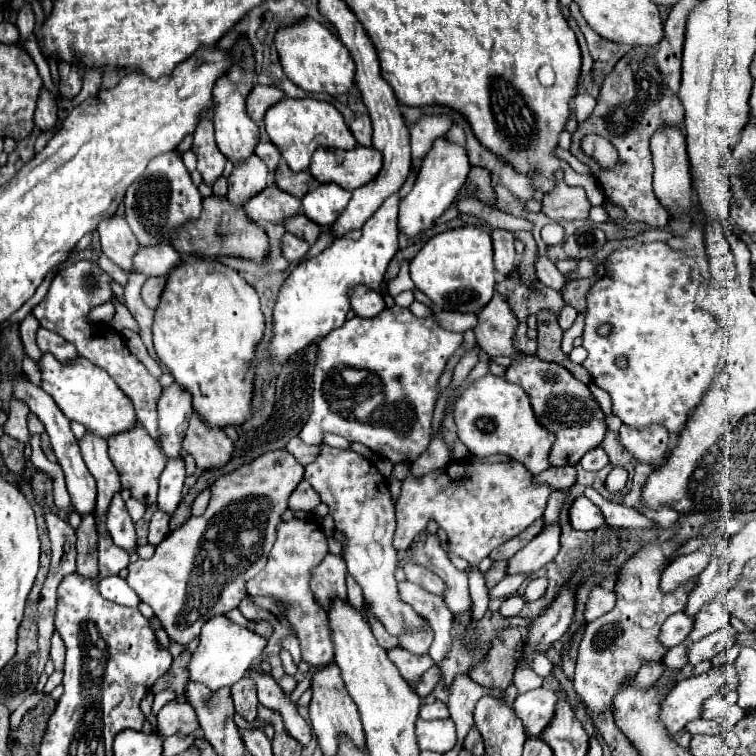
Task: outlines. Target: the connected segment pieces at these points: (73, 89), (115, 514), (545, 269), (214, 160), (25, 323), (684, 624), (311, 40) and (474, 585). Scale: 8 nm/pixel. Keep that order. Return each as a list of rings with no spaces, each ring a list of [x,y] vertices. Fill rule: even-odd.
[[[59,63],[59,73],[61,73],[61,83],[59,83],[61,97],[73,99],[79,93],[79,89],[81,89],[79,69],[69,65],[69,63]]]
[[[119,493],[113,495],[113,499],[109,503],[109,509],[107,509],[107,531],[113,537],[115,545],[129,551],[131,563],[139,559],[137,553],[135,553],[135,547],[137,547],[137,543],[135,543],[135,539],[137,539],[135,527],[133,527],[133,521],[131,521]]]
[[[535,255],[535,273],[537,273],[537,279],[553,289],[563,289],[565,287],[565,279],[563,275],[559,273],[559,269],[555,267],[555,263],[551,259],[547,259],[545,255]]]
[[[207,117],[197,125],[195,141],[191,147],[199,159],[197,171],[203,175],[205,183],[213,185],[213,181],[223,173],[225,169],[225,155],[217,149],[215,137],[213,137],[213,121]]]
[[[29,313],[29,315],[21,321],[21,327],[19,327],[19,331],[21,331],[21,339],[23,339],[23,345],[25,345],[27,353],[29,353],[35,361],[41,357],[41,351],[37,349],[37,343],[35,343],[35,333],[37,333],[37,329],[39,329],[39,325],[37,325],[33,313]]]
[[[685,611],[675,613],[675,615],[671,615],[671,617],[663,623],[659,641],[661,641],[667,649],[671,649],[671,647],[679,645],[679,643],[691,633],[691,629],[693,629],[693,617],[689,617]]]
[[[297,21],[293,29],[277,31],[275,47],[277,47],[285,75],[301,89],[335,95],[335,93],[345,93],[349,87],[353,87],[355,63],[349,51],[345,49],[345,45],[341,45],[339,37],[333,31],[329,31],[325,25],[321,25],[319,21],[317,23]]]
[[[478,567],[473,568],[468,573],[469,592],[473,604],[476,607],[473,610],[473,617],[476,621],[480,620],[488,609],[489,594],[488,588],[485,585],[484,575],[480,572]]]

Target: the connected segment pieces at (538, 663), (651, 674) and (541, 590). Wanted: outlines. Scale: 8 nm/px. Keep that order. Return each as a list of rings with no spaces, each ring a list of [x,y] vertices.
[[[533,653],[533,659],[531,659],[531,667],[533,667],[533,671],[537,673],[537,675],[541,675],[541,677],[547,677],[549,673],[551,673],[551,661],[543,655],[543,653]]]
[[[663,661],[645,663],[645,665],[639,669],[637,677],[635,677],[635,685],[639,685],[639,689],[647,689],[649,685],[653,685],[653,683],[661,677],[663,669],[665,669],[665,667],[663,667]]]
[[[537,578],[532,580],[524,593],[527,603],[531,603],[542,597],[548,587],[548,580],[545,578]]]

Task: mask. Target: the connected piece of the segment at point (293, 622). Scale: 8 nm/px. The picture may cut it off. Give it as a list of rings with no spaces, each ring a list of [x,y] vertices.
[[[291,519],[289,523],[277,525],[275,547],[269,553],[265,569],[247,583],[247,595],[251,597],[271,597],[277,605],[285,609],[285,617],[299,639],[303,661],[309,665],[323,665],[333,661],[333,643],[329,639],[325,609],[315,603],[313,591],[309,589],[309,569],[317,567],[327,553],[327,541],[321,525],[315,521]]]

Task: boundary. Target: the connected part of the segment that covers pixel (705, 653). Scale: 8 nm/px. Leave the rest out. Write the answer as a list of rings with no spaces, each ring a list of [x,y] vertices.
[[[717,631],[717,633],[711,633],[707,637],[703,637],[701,641],[693,643],[689,647],[689,663],[699,663],[703,659],[713,659],[715,655],[719,655],[721,651],[725,651],[727,647],[731,647],[735,641],[733,641],[733,635],[727,635],[725,631]]]

